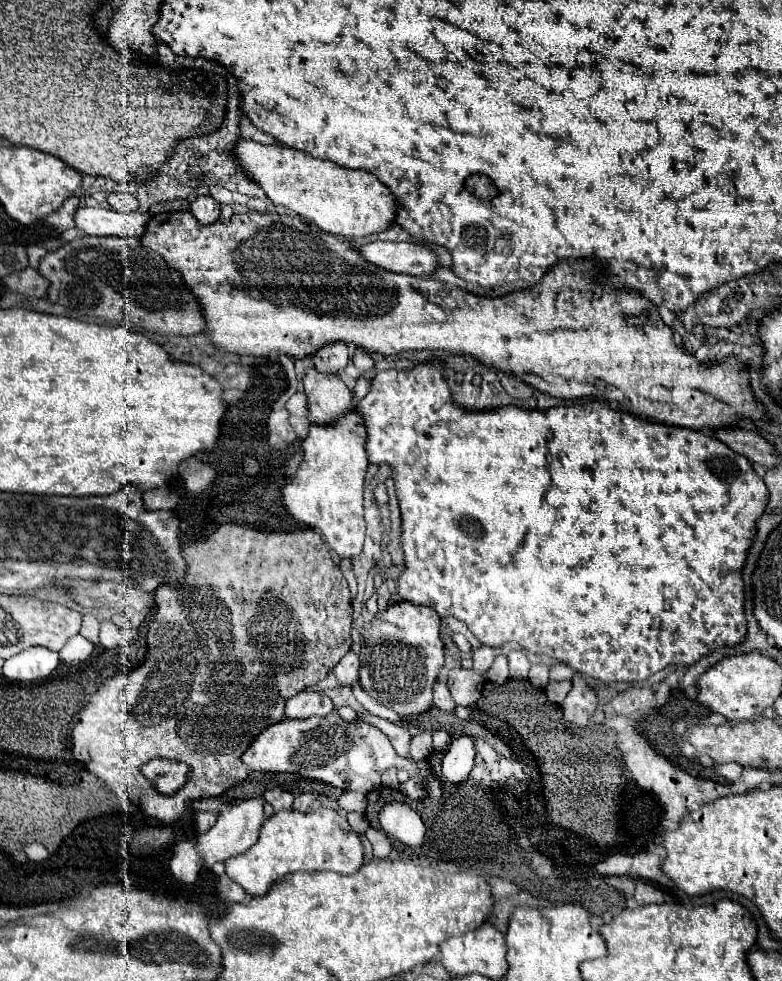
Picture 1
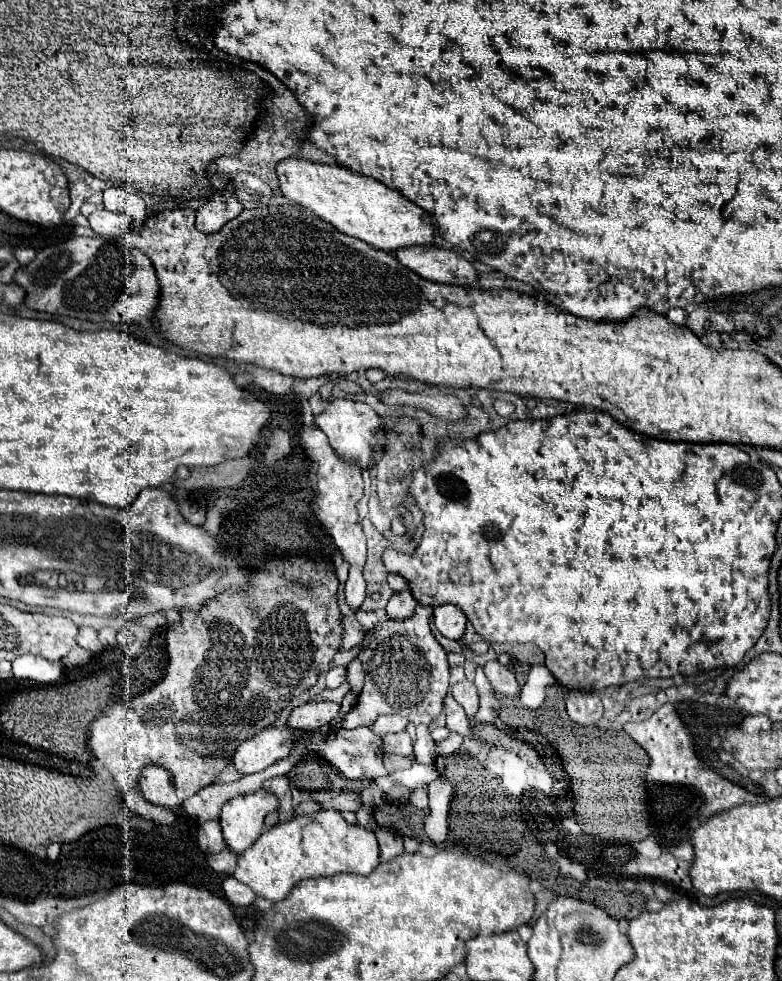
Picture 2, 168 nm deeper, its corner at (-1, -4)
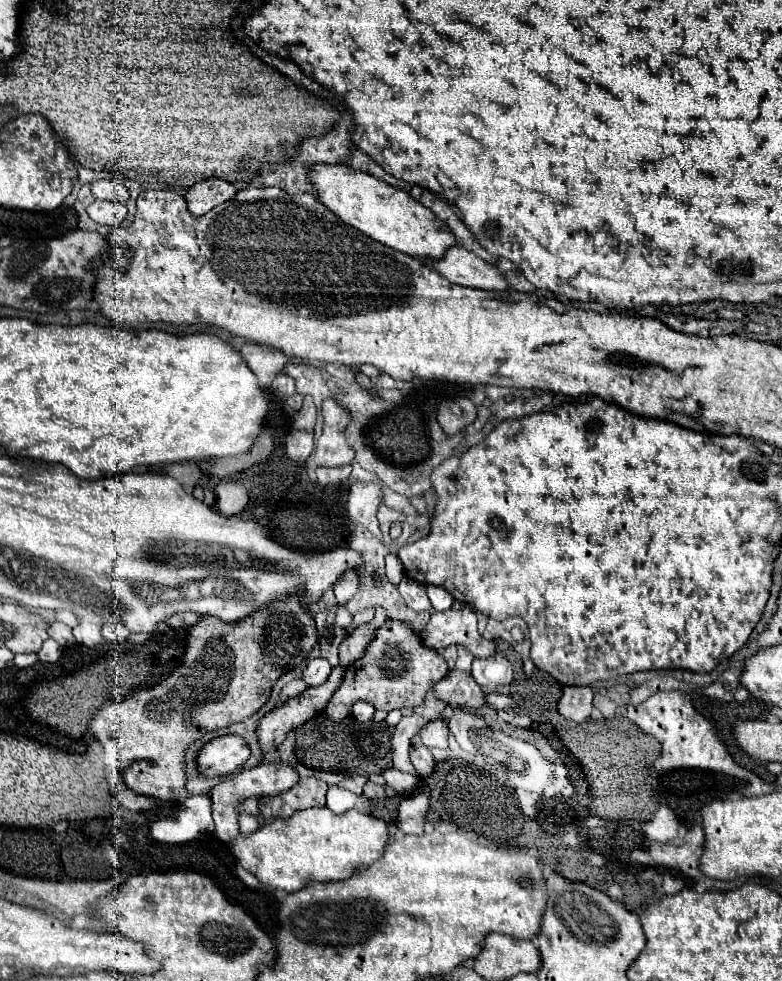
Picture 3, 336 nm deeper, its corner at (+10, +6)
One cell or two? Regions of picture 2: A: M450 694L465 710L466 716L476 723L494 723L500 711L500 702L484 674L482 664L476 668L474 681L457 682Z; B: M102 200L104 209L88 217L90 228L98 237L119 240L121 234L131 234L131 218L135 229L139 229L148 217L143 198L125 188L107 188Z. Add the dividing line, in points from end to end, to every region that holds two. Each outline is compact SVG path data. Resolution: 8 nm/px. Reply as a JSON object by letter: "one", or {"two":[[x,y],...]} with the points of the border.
{"A":{"two":[[474,681],[479,705],[473,715],[473,720]]},"B":{"two":[[104,209],[122,212],[130,218]]}}

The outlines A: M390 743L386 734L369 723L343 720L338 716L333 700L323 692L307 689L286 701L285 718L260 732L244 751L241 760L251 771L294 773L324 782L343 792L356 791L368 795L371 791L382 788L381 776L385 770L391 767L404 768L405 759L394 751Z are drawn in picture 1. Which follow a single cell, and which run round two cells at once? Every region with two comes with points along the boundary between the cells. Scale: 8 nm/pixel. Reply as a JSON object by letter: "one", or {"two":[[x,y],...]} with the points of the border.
{"A":{"two":[[335,710],[322,716],[285,717]]}}

